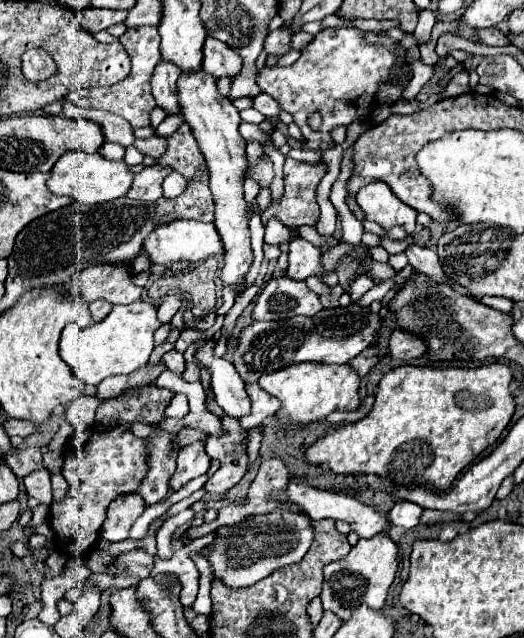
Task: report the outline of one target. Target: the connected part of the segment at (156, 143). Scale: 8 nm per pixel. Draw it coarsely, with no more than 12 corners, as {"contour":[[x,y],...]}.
{"contour":[[158,135],[138,139],[136,147],[142,155],[154,159],[166,149],[164,139]]}

